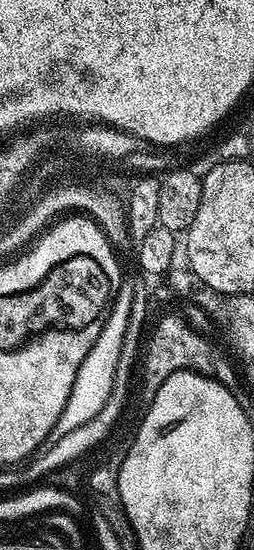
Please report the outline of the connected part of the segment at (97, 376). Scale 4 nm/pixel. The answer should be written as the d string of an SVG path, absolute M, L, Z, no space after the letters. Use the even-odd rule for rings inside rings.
M121 290L116 293L106 324L96 342L90 348L89 354L85 356L85 360L78 367L77 376L74 378L73 388L71 388L69 398L66 400L66 406L61 412L61 418L54 424L53 430L42 440L37 453L38 456L47 455L63 436L96 417L104 406L112 388L112 380L130 316L131 302L132 298L128 290Z

